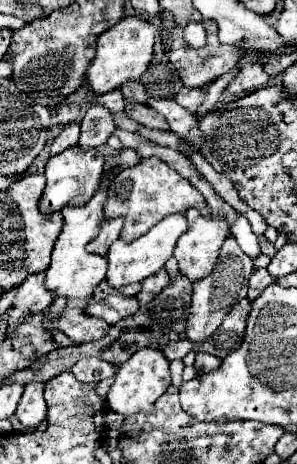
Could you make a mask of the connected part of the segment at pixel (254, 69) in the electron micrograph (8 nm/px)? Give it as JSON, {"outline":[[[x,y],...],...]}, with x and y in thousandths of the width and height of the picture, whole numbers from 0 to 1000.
{"outline":[[[822,136],[808,144],[808,157],[768,183],[768,196],[822,200],[822,196],[855,196],[855,192],[896,188],[902,179],[909,179],[909,166],[889,157],[882,136]]]}

